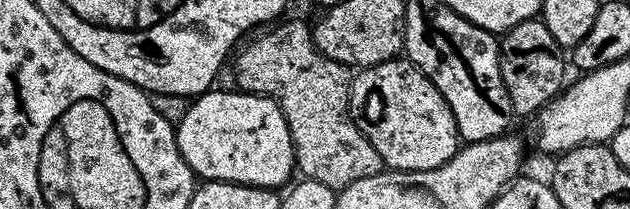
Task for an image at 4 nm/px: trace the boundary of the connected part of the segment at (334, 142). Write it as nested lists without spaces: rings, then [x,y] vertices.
[[[286,20],[268,27],[264,36],[259,36],[256,40],[248,39],[238,49],[240,52],[235,60],[234,87],[241,92],[252,92],[254,96],[268,96],[279,107],[291,131],[295,163],[306,179],[325,182],[325,186],[338,190],[357,182],[357,178],[369,178],[384,171],[383,160],[377,150],[373,150],[365,134],[359,132],[359,127],[353,123],[347,109],[351,98],[352,77],[347,65],[338,64],[321,54],[321,50],[317,50],[311,37],[310,23],[306,24],[303,20]]]

